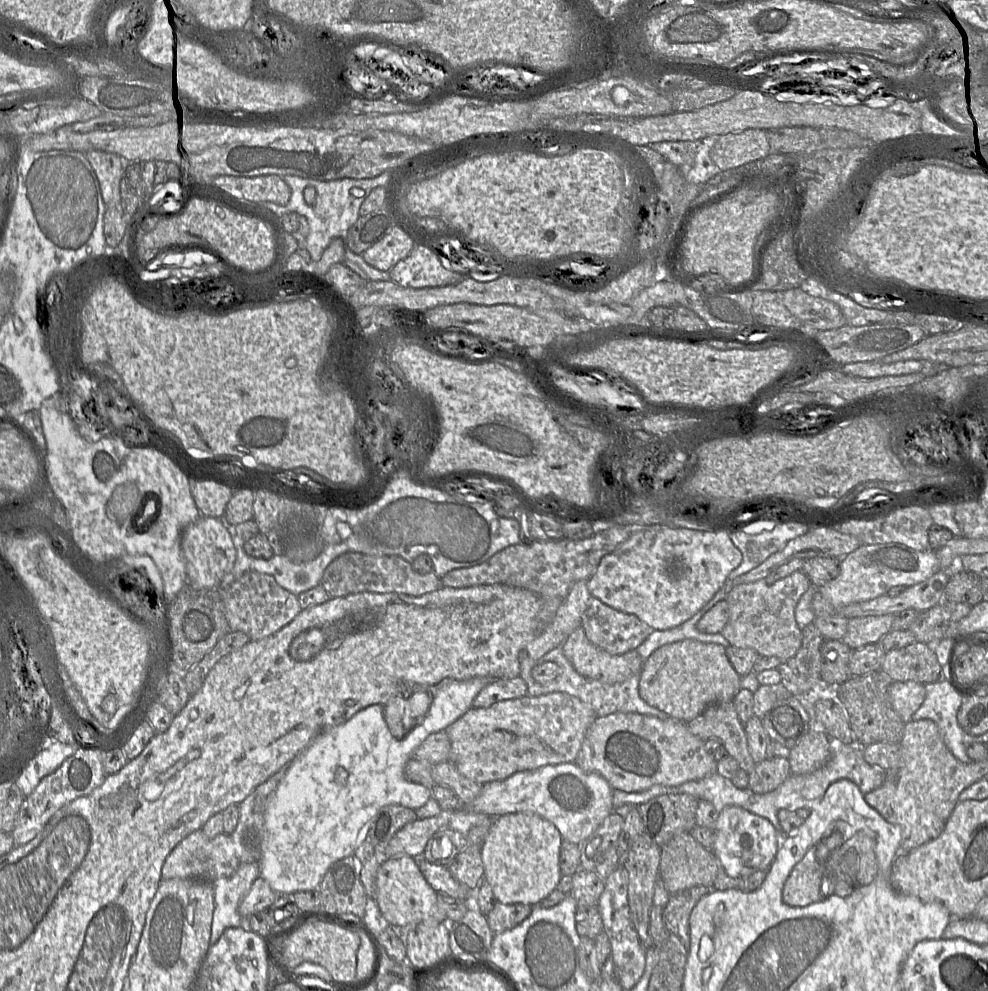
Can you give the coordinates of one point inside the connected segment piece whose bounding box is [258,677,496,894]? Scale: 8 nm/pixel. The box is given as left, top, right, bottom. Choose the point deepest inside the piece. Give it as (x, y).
(331, 790)

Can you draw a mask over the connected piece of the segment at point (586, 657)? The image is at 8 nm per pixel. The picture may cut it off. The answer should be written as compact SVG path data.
M581 626L562 643L565 657L582 676L615 684L640 674L644 661L636 650L612 655L592 644Z

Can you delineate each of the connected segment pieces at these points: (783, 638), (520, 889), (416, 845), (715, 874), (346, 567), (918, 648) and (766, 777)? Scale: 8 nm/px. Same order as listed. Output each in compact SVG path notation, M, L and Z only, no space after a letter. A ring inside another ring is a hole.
M795 571L774 583L761 579L733 585L725 600L729 605L729 620L720 632L730 645L752 648L760 656L775 656L786 661L798 652L802 644L802 629L795 618L795 609L801 596L812 585L802 571Z
M518 812L495 817L480 851L483 878L492 887L497 902L537 906L556 890L562 876L559 865L562 841L559 830L537 814Z
M441 812L428 819L416 819L401 828L391 838L387 848L387 857L408 855L415 859L422 858L430 838L441 829L449 829L450 812Z
M689 832L674 836L660 847L659 877L670 895L694 886L705 886L710 890L746 890L746 877L731 877L719 863L715 854L702 846Z
M346 552L333 560L325 569L320 585L332 598L364 591L397 592L420 596L442 587L441 578L433 571L420 573L413 568L411 563L400 556L373 556L358 552Z
M918 641L903 648L887 651L881 670L893 681L911 680L921 684L928 684L938 680L946 680L946 667L940 665L933 645Z
M782 757L766 758L756 763L749 776L749 789L765 794L777 789L791 774L789 760Z

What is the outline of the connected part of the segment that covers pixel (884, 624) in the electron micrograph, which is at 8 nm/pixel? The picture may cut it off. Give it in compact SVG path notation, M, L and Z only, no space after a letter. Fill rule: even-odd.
M894 614L850 618L842 641L852 650L880 642L892 630Z

